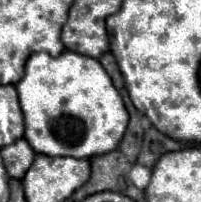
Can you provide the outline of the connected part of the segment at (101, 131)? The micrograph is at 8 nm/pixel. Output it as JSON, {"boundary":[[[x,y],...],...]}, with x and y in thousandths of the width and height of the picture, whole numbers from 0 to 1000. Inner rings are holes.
{"boundary":[[[318,252],[289,282],[169,262],[129,302],[129,361],[80,450],[129,599],[119,678],[179,757],[448,787],[577,738],[627,649],[637,550],[488,292],[368,252]]]}

